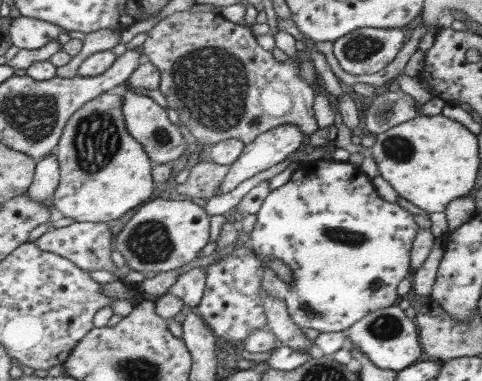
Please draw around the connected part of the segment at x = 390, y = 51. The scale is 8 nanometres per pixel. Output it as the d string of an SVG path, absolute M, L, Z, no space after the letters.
M403 28L357 29L333 42L338 64L355 76L379 73L395 60L403 44Z

